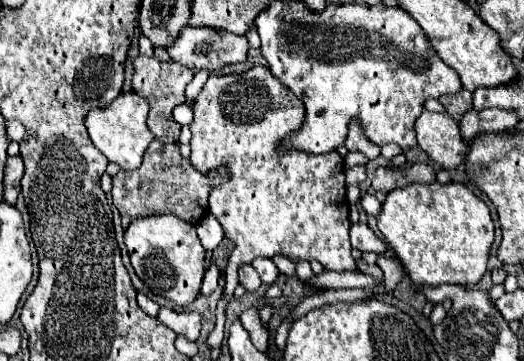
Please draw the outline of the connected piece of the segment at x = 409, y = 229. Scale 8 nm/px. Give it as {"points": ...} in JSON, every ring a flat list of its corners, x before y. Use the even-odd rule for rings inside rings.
{"points":[[409,184,391,190,377,216,377,226,415,284,475,286,485,270,493,244,489,208,463,184]]}

